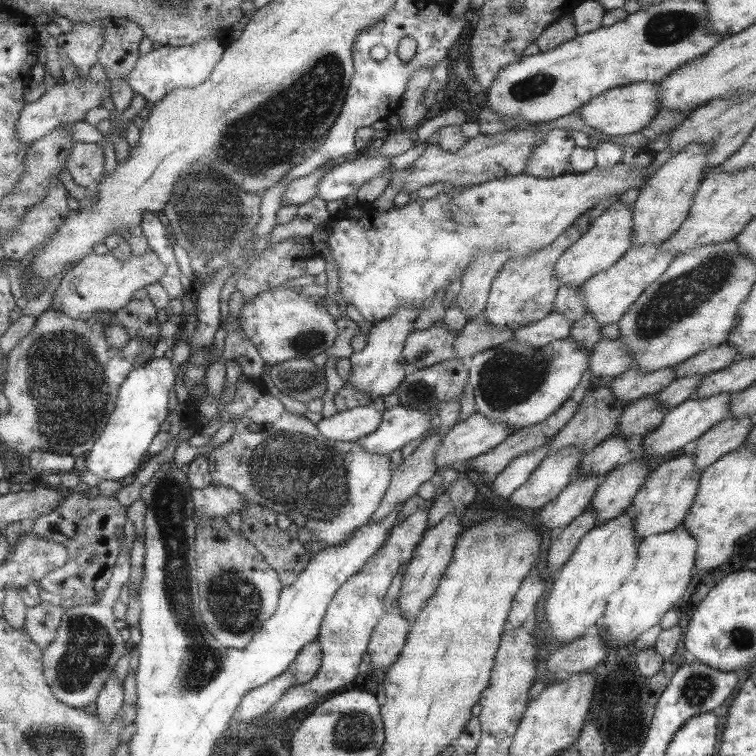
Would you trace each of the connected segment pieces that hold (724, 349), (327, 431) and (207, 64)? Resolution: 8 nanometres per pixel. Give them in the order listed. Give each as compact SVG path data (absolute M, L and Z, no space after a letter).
M727 343L710 348L710 350L704 350L704 352L677 365L676 379L688 378L688 376L696 376L696 374L709 375L730 366L738 359L738 356L738 350L734 346L728 346Z
M372 404L359 406L321 419L317 426L322 436L329 440L354 442L376 431L384 411L378 411Z
M211 37L200 39L192 46L161 46L148 54L139 56L136 66L127 75L125 82L136 94L141 94L150 103L160 102L176 88L198 87L208 81L215 67L223 58L225 46Z

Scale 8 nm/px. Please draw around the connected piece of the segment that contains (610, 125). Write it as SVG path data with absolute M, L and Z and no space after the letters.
M634 82L634 84L607 90L599 97L592 98L592 101L582 106L578 112L590 128L600 130L610 136L624 136L624 134L640 132L640 130L648 128L648 123L660 112L656 83Z

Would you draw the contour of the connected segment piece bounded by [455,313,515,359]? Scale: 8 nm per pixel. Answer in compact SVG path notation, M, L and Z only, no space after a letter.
M483 313L468 320L464 329L456 337L455 358L470 358L480 350L487 350L514 338L515 331L494 329L487 321Z

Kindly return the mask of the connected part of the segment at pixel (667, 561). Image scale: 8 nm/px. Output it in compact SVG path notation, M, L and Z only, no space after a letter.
M683 524L672 532L657 533L639 540L639 560L624 585L611 594L607 612L601 619L601 624L606 626L604 634L610 642L614 642L614 646L626 646L642 632L660 624L664 614L686 592L694 568L694 550L697 550L696 539Z

